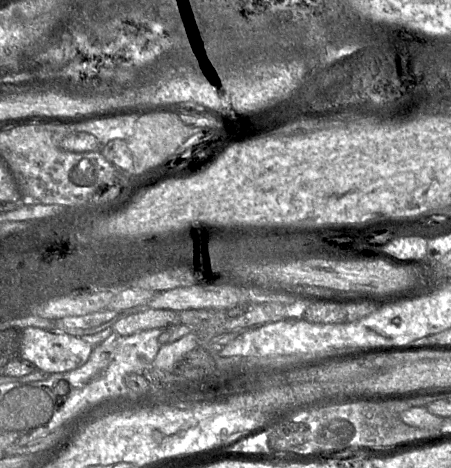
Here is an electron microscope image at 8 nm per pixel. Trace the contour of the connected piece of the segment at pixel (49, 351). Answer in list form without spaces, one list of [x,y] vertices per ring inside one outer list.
[[[27,327],[22,332],[21,358],[48,374],[81,367],[92,350],[93,346],[88,342],[66,333],[54,333],[37,327]]]

